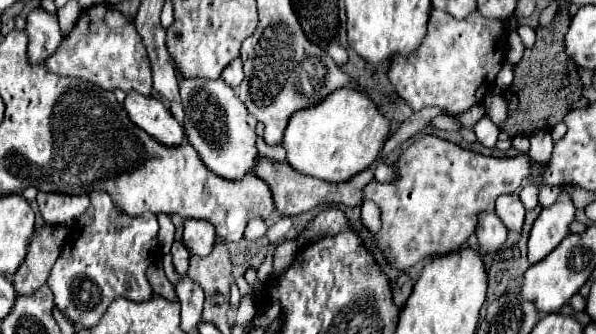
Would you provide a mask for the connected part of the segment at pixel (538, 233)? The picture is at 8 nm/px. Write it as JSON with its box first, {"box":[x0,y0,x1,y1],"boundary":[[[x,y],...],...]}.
{"box":[529,191,575,263],"boundary":[[[563,191],[559,201],[553,207],[547,207],[539,213],[537,221],[533,223],[531,237],[529,237],[529,263],[539,263],[545,259],[567,235],[569,225],[575,219],[575,207],[567,193]]]}

